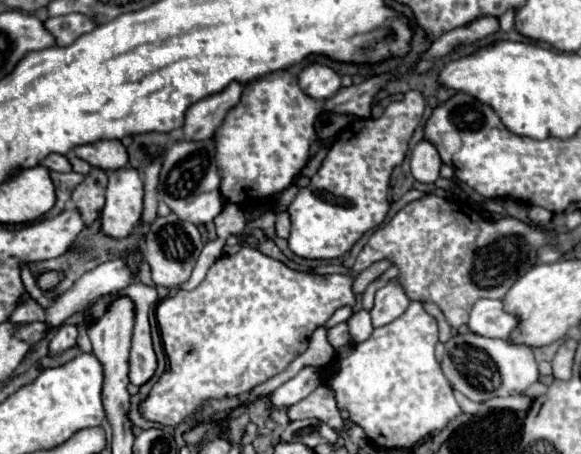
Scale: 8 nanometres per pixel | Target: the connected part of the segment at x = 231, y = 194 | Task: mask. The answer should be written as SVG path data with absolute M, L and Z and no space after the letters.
M274 71L262 79L246 85L242 101L230 109L220 129L216 129L216 163L220 165L220 191L224 201L242 205L242 195L248 199L268 199L286 189L298 177L308 161L310 143L316 139L314 119L320 109L350 113L356 117L370 117L374 95L394 79L392 73L368 77L360 85L340 89L332 99L314 101L300 87L288 71Z

